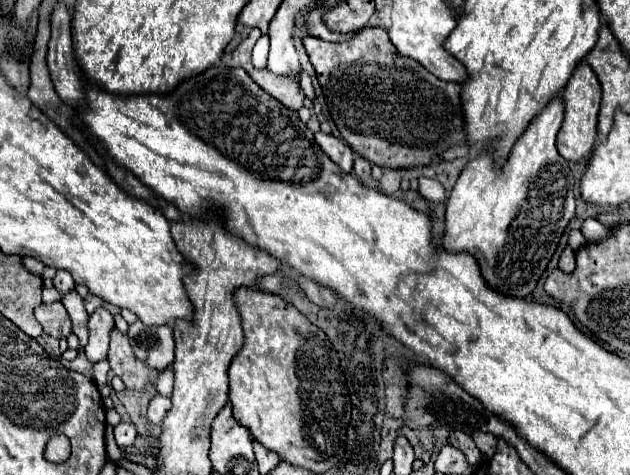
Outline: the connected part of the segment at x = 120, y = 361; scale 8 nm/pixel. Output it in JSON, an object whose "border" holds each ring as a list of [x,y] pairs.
{"border":[[[116,327],[110,333],[108,361],[114,375],[120,377],[124,385],[132,391],[142,391],[158,379],[158,371],[136,359],[128,335],[120,333]]]}

